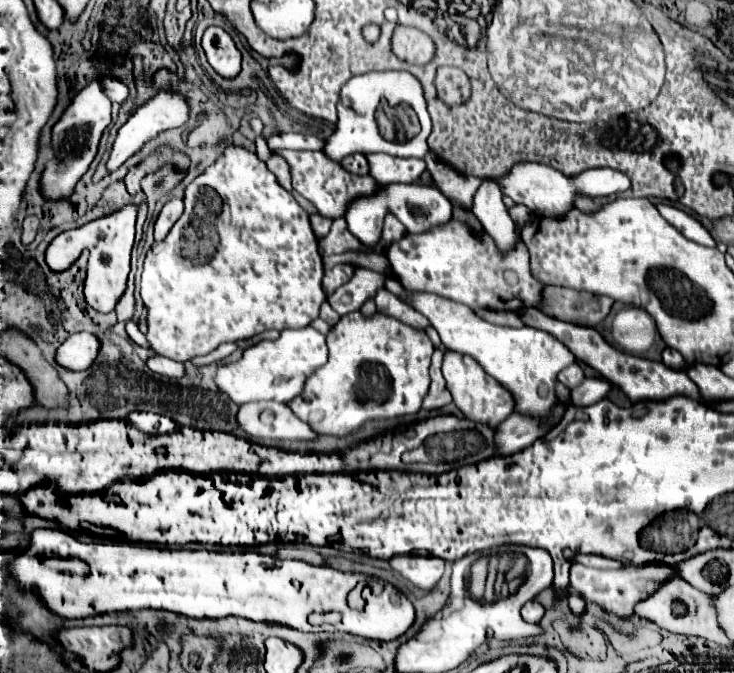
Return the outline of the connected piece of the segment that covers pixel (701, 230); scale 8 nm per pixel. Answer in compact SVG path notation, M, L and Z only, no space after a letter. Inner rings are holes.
M662 202L656 204L656 208L658 208L658 212L662 214L662 218L664 218L668 224L672 224L678 232L682 232L688 240L698 242L698 244L702 244L702 246L710 246L710 248L716 246L716 242L714 242L714 238L710 236L710 232L708 232L694 216L686 214L686 212L680 210L680 208L662 204Z

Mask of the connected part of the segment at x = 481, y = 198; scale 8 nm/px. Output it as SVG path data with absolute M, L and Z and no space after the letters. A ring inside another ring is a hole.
M484 179L472 200L474 214L480 218L484 230L498 242L500 250L512 248L516 240L514 220L508 214L508 208L502 202L502 192L496 188L498 184L491 179Z

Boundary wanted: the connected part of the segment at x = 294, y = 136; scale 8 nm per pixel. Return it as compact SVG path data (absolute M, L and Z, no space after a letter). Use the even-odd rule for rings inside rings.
M282 132L266 140L268 148L290 148L290 150L322 150L324 140L312 134L302 134L302 132Z

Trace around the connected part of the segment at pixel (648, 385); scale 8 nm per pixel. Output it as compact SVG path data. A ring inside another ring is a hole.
M522 308L516 313L521 320L524 320L526 326L550 332L554 338L558 338L562 344L566 344L566 348L574 354L576 360L582 360L582 362L590 364L606 380L616 384L632 402L638 402L638 400L666 400L666 398L672 398L674 394L686 394L694 400L700 400L698 388L690 382L690 378L686 376L684 370L672 370L668 366L664 366L662 362L652 362L652 360L616 350L594 328L582 328L582 326L576 328L568 322L560 322L556 318L550 318L536 308Z

